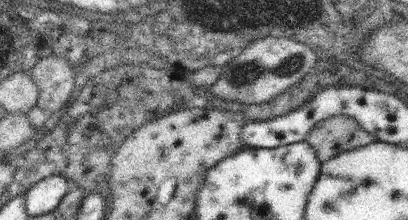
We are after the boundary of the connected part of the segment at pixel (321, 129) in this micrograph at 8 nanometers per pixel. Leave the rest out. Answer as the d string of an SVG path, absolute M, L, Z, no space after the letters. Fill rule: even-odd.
M337 114L313 124L313 128L305 134L303 142L313 148L319 162L325 162L339 152L367 146L375 142L375 138L367 134L361 128L359 120L355 120L353 116Z

